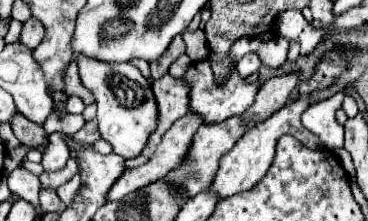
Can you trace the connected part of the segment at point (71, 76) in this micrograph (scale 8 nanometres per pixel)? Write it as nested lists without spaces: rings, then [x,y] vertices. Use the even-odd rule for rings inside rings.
[[[74,61],[66,67],[66,73],[64,73],[64,93],[66,95],[78,95],[86,105],[94,103],[92,91],[88,91],[88,89],[84,89],[84,85],[80,85],[80,75],[78,75]]]

